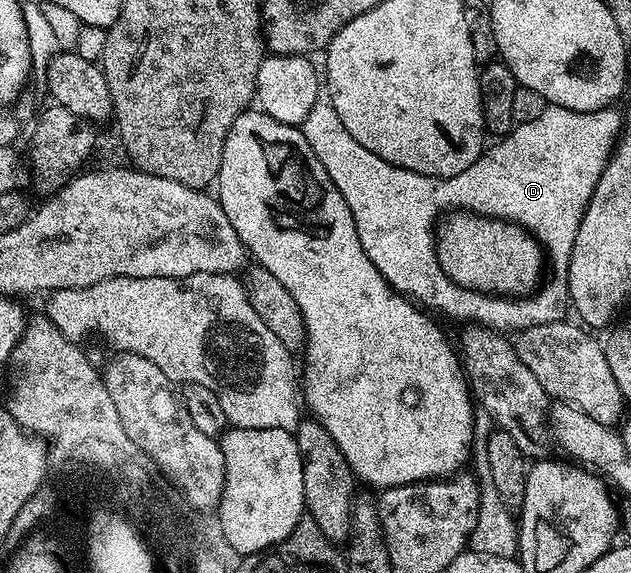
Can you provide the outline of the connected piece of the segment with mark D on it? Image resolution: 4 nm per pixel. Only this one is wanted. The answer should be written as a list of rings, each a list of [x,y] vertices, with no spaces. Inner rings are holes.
[[[330,102],[312,103],[301,125],[313,154],[323,163],[335,189],[343,196],[351,211],[355,236],[362,241],[363,253],[391,288],[402,295],[431,300],[431,304],[443,304],[443,308],[451,308],[454,312],[479,312],[481,318],[493,322],[496,330],[522,330],[560,319],[559,304],[568,303],[568,262],[580,218],[607,164],[607,157],[613,151],[607,136],[593,140],[557,140],[553,136],[553,126],[555,116],[551,114],[549,106],[541,118],[515,124],[510,132],[490,145],[495,152],[495,168],[503,164],[503,172],[507,172],[507,180],[503,180],[503,184],[495,184],[495,196],[499,196],[495,204],[499,204],[499,212],[503,212],[503,204],[507,204],[507,216],[518,217],[540,235],[549,237],[548,248],[551,248],[555,263],[555,279],[547,284],[546,291],[535,297],[527,297],[524,303],[494,300],[490,304],[463,296],[463,292],[455,292],[455,288],[447,288],[447,284],[439,280],[439,272],[435,272],[435,264],[431,260],[425,230],[427,222],[433,219],[431,208],[435,208],[435,200],[443,204],[443,200],[447,200],[447,192],[455,192],[455,188],[439,188],[439,196],[435,196],[435,178],[422,176],[420,172],[411,172],[407,168],[398,168],[396,164],[365,150],[365,146],[361,146],[361,142],[357,142],[357,138],[345,130],[343,119]]]

